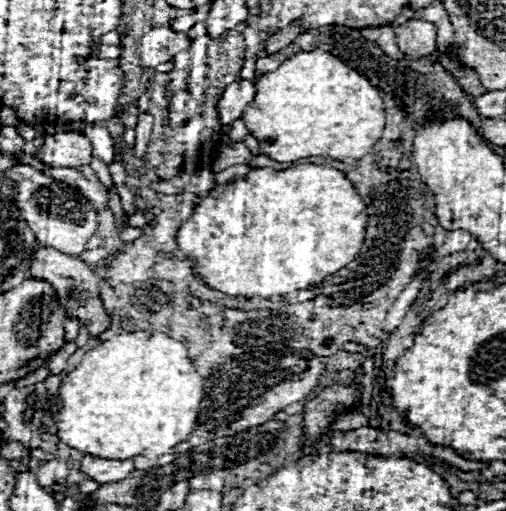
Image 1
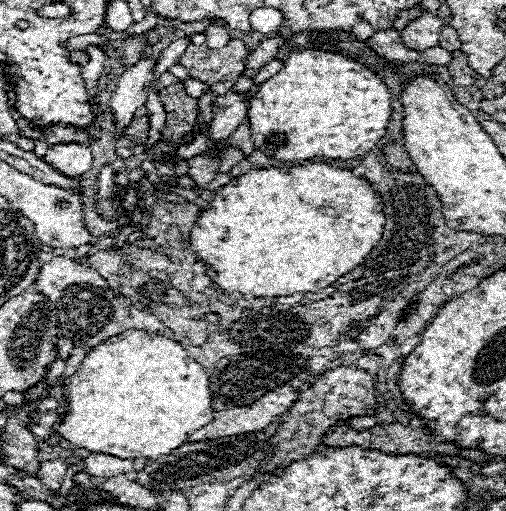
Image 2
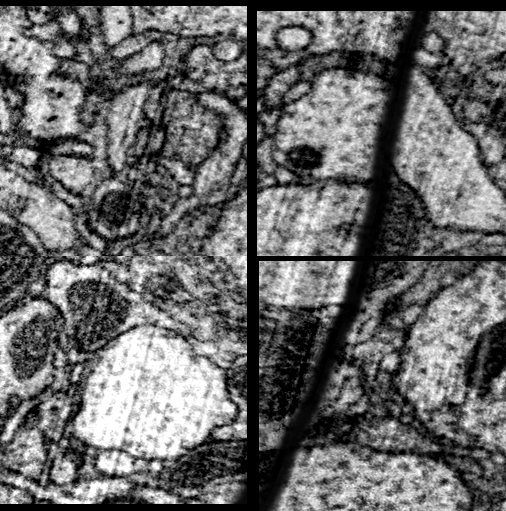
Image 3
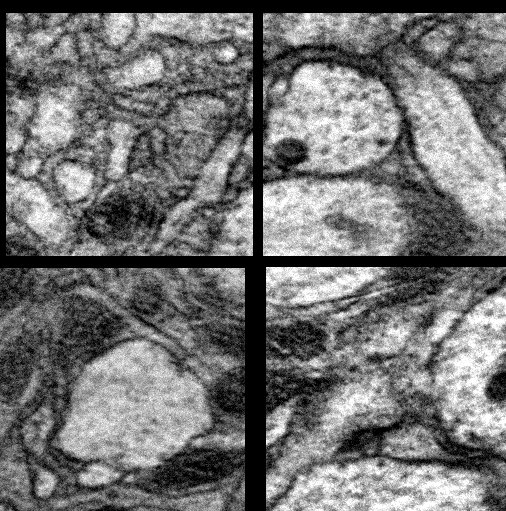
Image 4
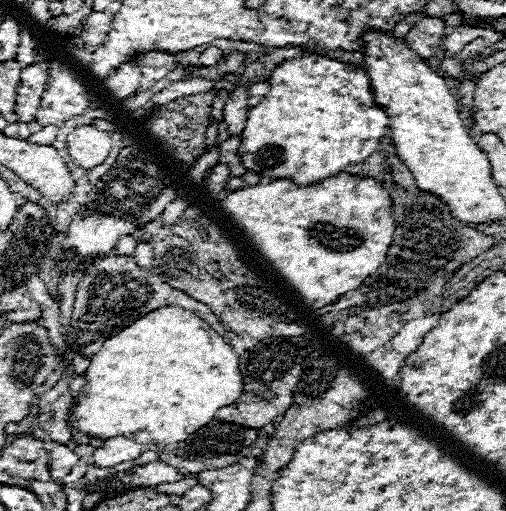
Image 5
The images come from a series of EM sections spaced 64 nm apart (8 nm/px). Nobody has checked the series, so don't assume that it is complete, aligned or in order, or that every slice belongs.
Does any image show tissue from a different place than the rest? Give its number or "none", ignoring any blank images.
none

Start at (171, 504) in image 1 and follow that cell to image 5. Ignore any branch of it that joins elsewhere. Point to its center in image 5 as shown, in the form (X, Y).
(197, 498)

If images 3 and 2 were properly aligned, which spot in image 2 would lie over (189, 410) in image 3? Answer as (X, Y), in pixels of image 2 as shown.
(176, 410)

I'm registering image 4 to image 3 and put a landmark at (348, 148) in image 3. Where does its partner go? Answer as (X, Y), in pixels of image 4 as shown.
(327, 140)

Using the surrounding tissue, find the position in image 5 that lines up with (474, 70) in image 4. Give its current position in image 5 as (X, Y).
(457, 67)

